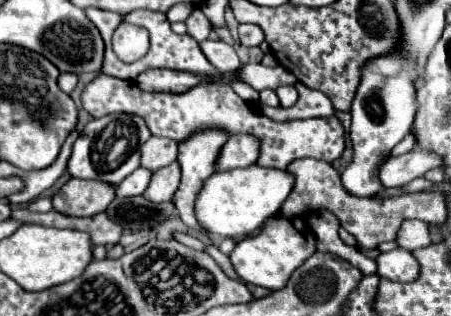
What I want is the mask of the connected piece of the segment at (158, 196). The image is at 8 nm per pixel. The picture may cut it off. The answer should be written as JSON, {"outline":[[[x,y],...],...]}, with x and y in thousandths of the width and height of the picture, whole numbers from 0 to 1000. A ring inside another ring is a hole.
{"outline":[[[379,516],[353,541],[339,547],[317,623],[335,642],[370,642],[379,636],[384,611],[392,604],[392,585],[397,585],[397,516]]]}

